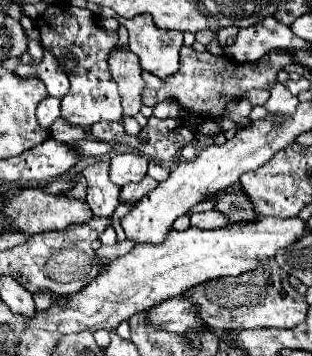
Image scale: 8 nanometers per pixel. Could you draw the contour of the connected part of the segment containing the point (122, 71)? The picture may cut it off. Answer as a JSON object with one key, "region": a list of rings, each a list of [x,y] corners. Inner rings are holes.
{"region":[[[113,49],[109,55],[109,69],[119,85],[119,95],[123,101],[125,115],[139,113],[141,107],[141,91],[145,87],[141,79],[141,65],[139,59],[131,51]]]}

